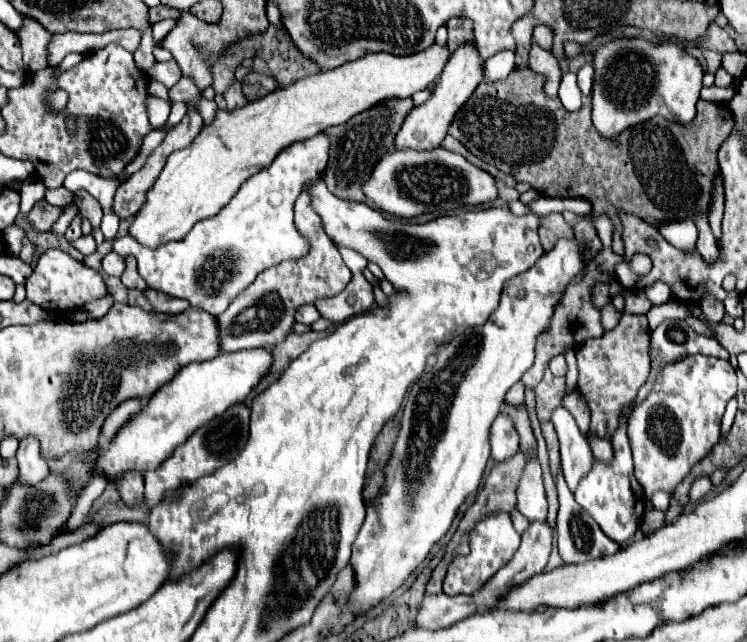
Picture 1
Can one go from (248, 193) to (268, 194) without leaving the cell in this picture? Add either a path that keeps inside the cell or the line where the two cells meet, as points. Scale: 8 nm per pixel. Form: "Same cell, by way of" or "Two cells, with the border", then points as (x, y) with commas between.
Same cell, by way of (258, 191)

